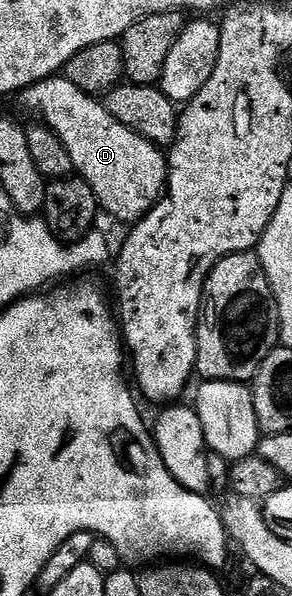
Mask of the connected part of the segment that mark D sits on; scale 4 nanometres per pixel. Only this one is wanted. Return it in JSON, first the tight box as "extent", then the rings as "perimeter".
{"extent":[19,74,169,226],"perimeter":[[[61,74],[51,76],[48,80],[41,80],[26,88],[20,93],[19,100],[25,103],[27,111],[45,119],[42,120],[44,127],[50,128],[67,146],[76,175],[87,181],[91,190],[95,190],[98,205],[104,211],[106,208],[115,219],[122,220],[125,226],[132,226],[142,220],[165,195],[169,183],[166,153],[147,138],[135,134],[135,130],[123,126],[123,122],[115,119],[98,97],[88,96],[86,92],[79,90],[79,86],[75,86],[75,82],[65,79]]]}

